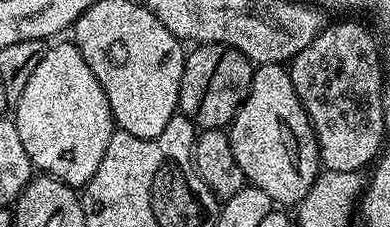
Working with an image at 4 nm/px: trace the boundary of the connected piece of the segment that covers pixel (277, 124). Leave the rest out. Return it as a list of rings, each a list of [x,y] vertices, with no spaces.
[[[264,62],[255,66],[249,96],[245,96],[230,124],[229,137],[244,179],[261,188],[261,192],[280,207],[294,207],[307,195],[321,173],[315,130],[293,88],[286,65]]]

